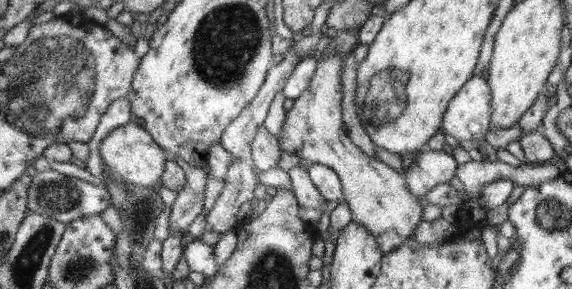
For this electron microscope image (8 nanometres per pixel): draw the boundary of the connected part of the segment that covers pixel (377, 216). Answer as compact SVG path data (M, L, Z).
M330 53L317 62L310 86L288 110L278 142L288 154L330 167L340 178L343 198L351 210L353 221L366 227L383 253L392 252L413 238L422 220L424 205L406 188L403 174L376 157L363 153L342 130L342 64L348 54Z

